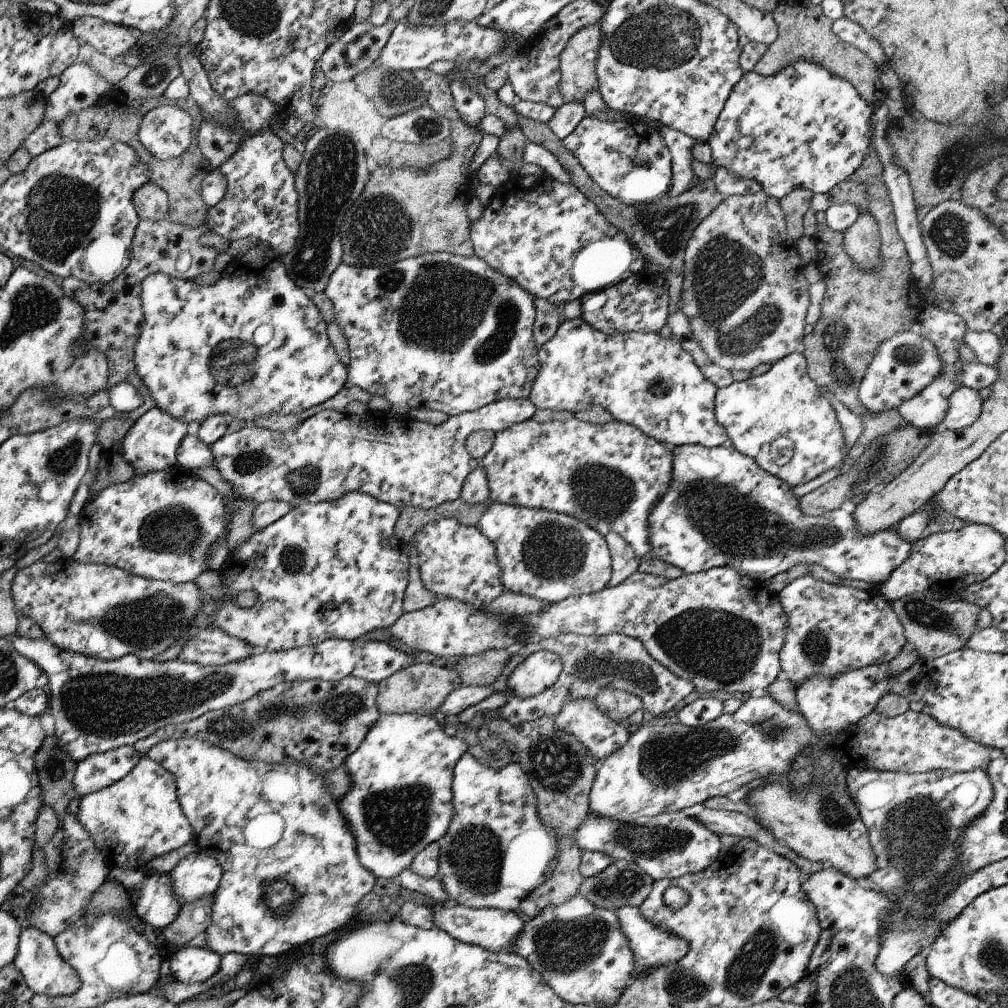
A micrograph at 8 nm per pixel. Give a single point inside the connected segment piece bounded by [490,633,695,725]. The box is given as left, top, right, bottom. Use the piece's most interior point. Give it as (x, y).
(590, 664)

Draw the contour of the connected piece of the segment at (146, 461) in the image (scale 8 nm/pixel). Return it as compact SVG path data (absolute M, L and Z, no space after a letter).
M158 406L148 410L144 416L140 416L134 421L124 442L122 442L122 458L134 466L136 475L148 474L148 472L157 472L172 469L178 462L179 446L184 438L188 436L189 427L182 419L176 418L166 410L160 410Z

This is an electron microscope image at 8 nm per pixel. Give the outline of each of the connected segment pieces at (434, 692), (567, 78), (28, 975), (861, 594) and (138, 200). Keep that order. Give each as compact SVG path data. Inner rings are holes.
M412 664L379 684L377 698L378 709L381 714L386 713L415 713L433 715L438 707L446 702L454 690L464 687L460 676L453 667L433 666L431 664Z
M598 22L578 30L561 53L561 84L565 102L583 102L588 92L599 89L596 60L602 43Z
M24 928L23 935L19 938L18 957L13 964L22 972L28 986L35 994L66 997L68 994L74 994L80 985L74 968L60 957L55 940L36 928Z
M805 575L790 582L777 596L788 614L785 644L780 652L781 670L796 689L808 678L824 676L832 680L848 670L888 665L907 644L896 612L875 590L828 584Z
M153 183L144 185L134 195L135 210L140 220L163 221L167 218L168 198L160 186Z

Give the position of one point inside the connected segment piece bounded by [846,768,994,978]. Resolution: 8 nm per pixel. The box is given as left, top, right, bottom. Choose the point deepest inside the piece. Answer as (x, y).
(914, 821)

